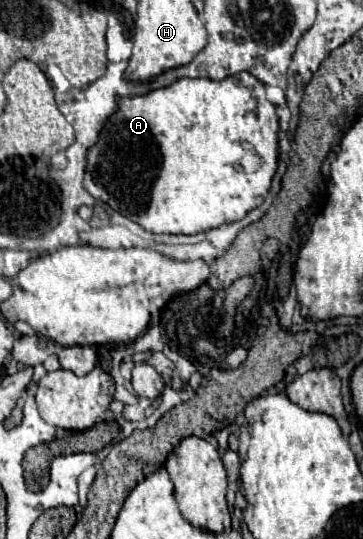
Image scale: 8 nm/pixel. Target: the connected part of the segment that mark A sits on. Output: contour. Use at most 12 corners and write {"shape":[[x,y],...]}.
{"shape":[[241,72],[117,96],[85,190],[153,234],[263,204],[275,106]]}

